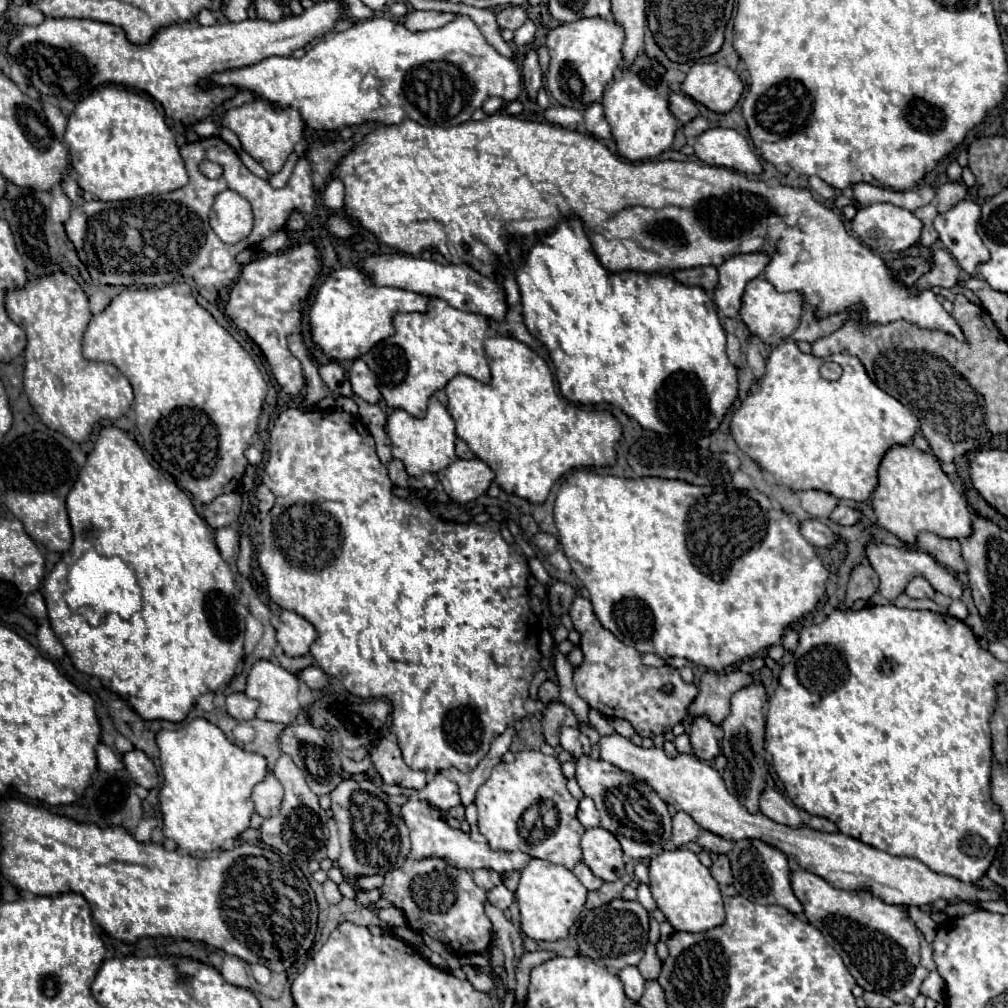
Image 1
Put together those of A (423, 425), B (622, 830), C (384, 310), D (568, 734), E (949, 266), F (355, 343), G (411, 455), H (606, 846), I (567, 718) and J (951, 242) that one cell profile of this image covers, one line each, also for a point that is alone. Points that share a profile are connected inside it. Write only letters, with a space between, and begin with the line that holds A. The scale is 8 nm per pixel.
A G
B
C F
D
E
H
I
J

